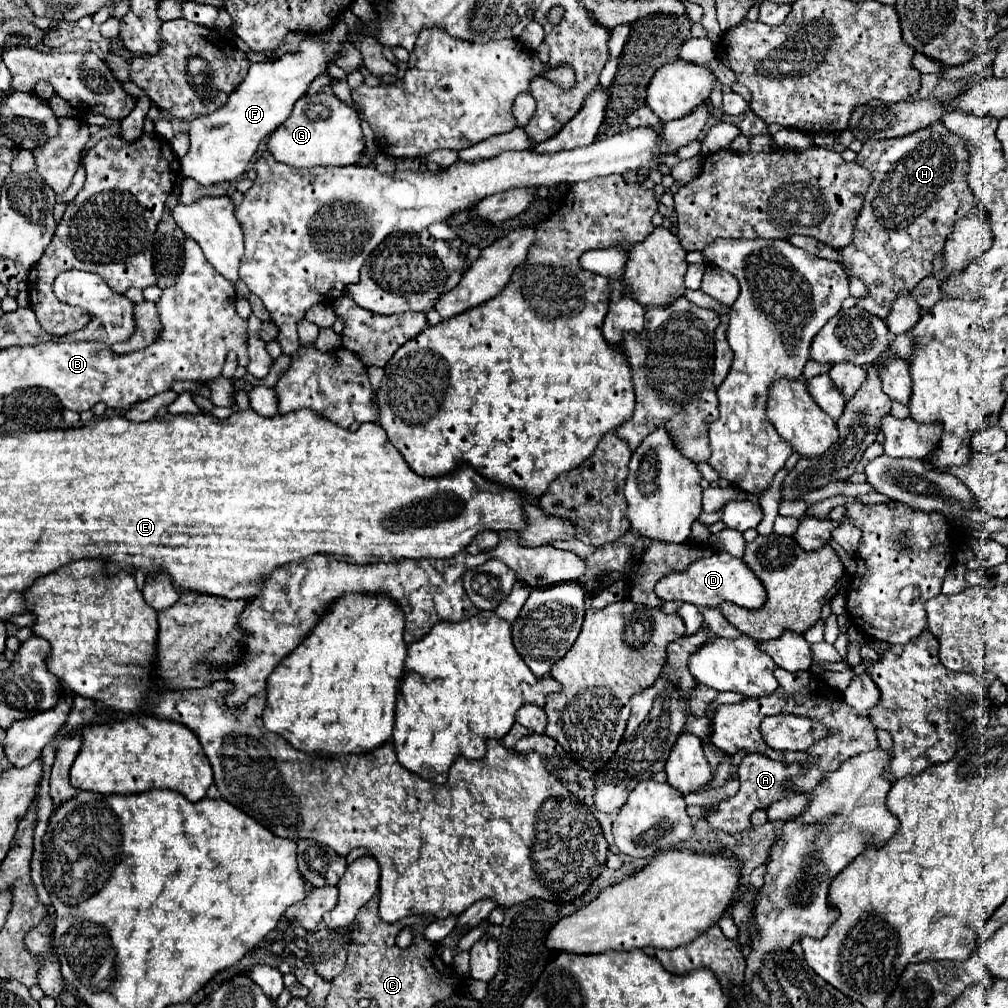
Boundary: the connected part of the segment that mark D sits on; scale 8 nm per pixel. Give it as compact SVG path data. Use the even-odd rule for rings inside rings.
M711 554L707 558L701 558L693 564L689 564L689 570L681 572L671 572L663 580L657 582L655 594L661 600L681 600L681 602L691 602L699 608L703 606L719 606L721 602L733 602L741 608L757 610L765 604L765 588L761 580L743 564L743 560L733 558L729 554Z

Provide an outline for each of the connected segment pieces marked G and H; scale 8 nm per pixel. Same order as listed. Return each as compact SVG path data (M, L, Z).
M315 94L311 102L307 96L299 98L293 106L291 116L267 136L267 150L275 160L289 166L347 166L357 164L365 150L365 136L357 112L341 102L335 94Z
M941 122L897 140L870 139L863 144L855 162L873 174L873 182L869 184L861 214L857 216L853 240L849 246L841 248L839 254L847 264L843 266L847 276L859 278L869 290L865 298L857 300L857 306L885 320L895 296L903 290L913 290L925 276L931 274L933 254L943 250L945 238L951 232L955 220L965 214L981 214L981 204L977 202L973 190L969 190L969 152L965 142L951 134Z

